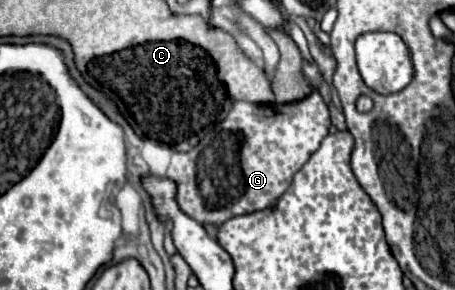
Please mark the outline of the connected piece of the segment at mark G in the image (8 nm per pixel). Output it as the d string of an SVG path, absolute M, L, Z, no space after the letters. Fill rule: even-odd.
M311 92L307 98L291 104L281 104L281 112L269 104L235 102L227 118L193 150L175 152L171 158L167 178L177 184L181 212L199 224L221 226L233 216L275 208L295 172L303 168L329 134L329 126L329 106L319 92Z

